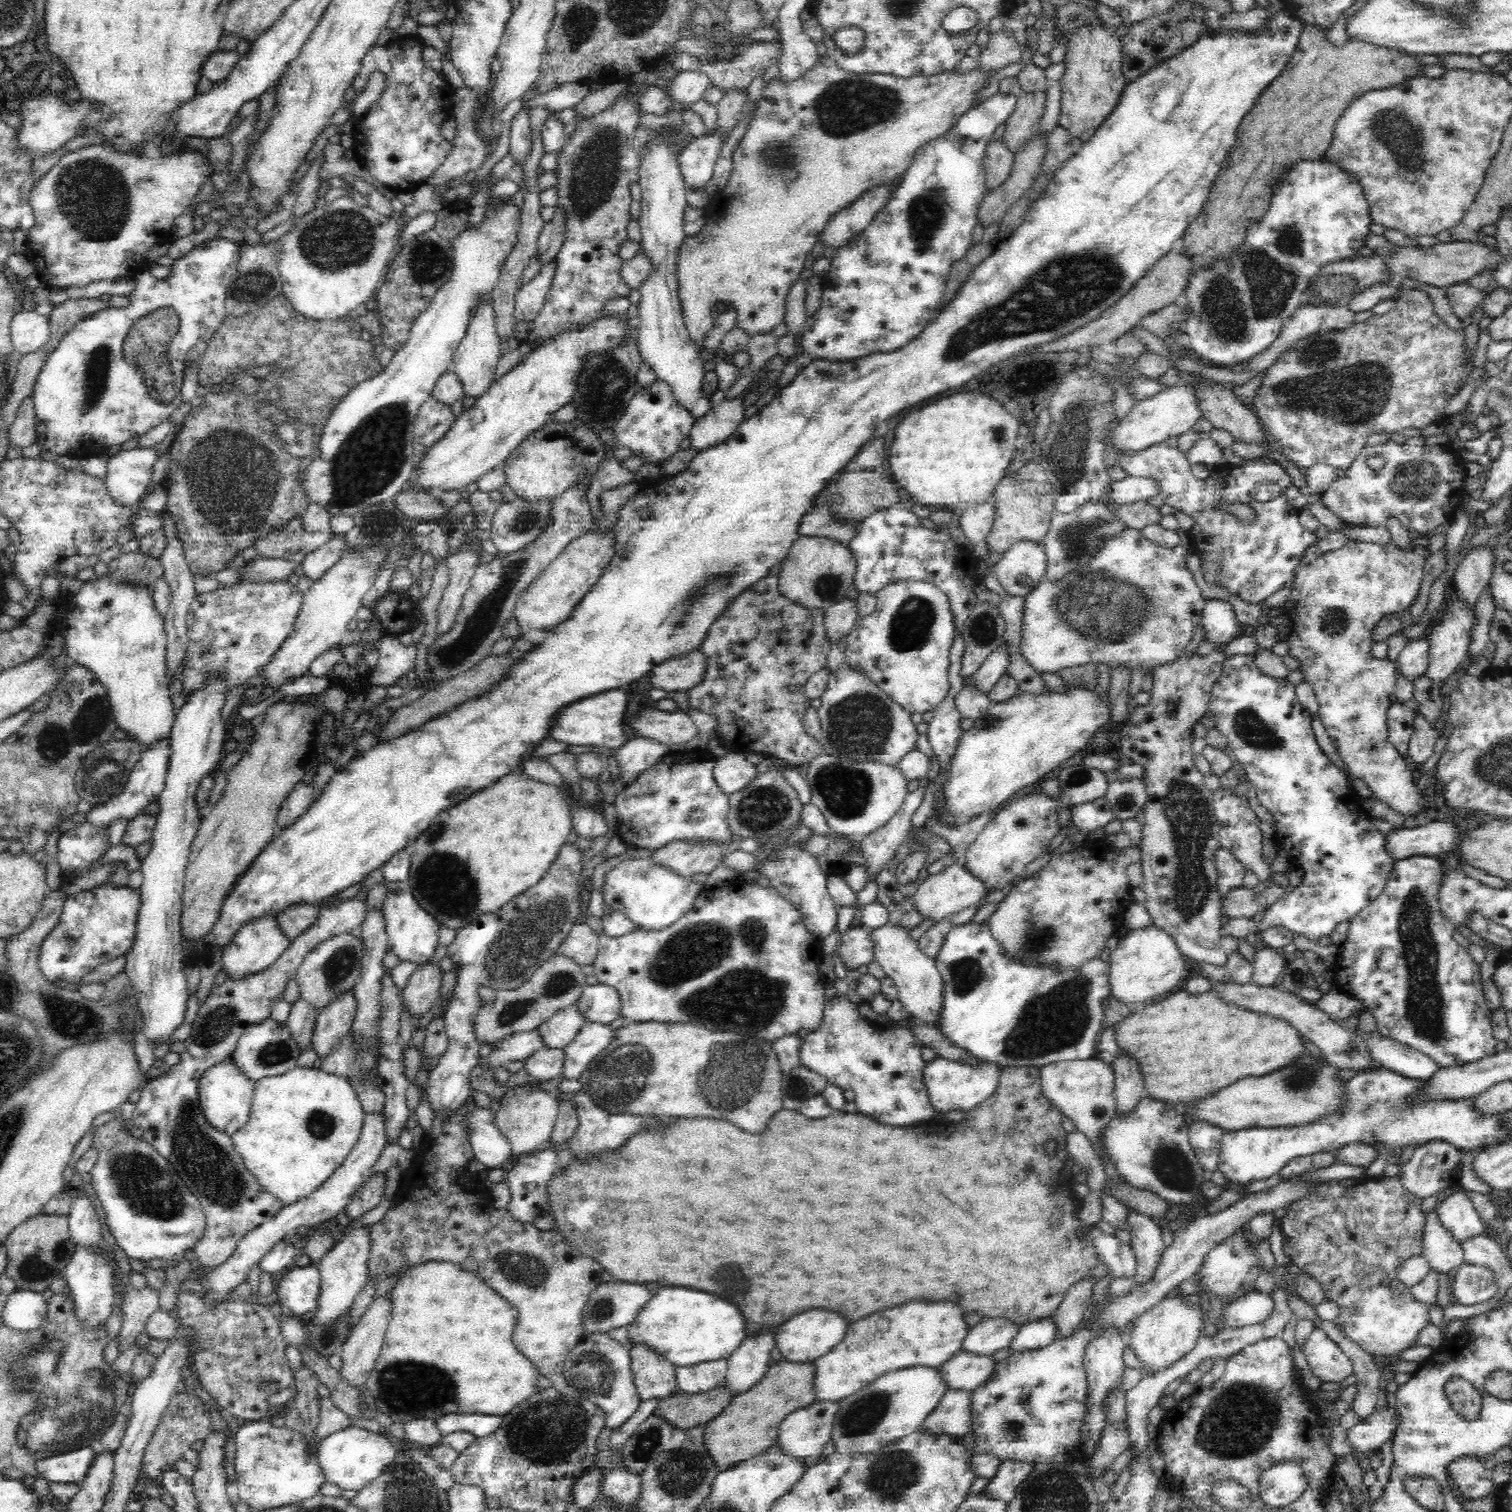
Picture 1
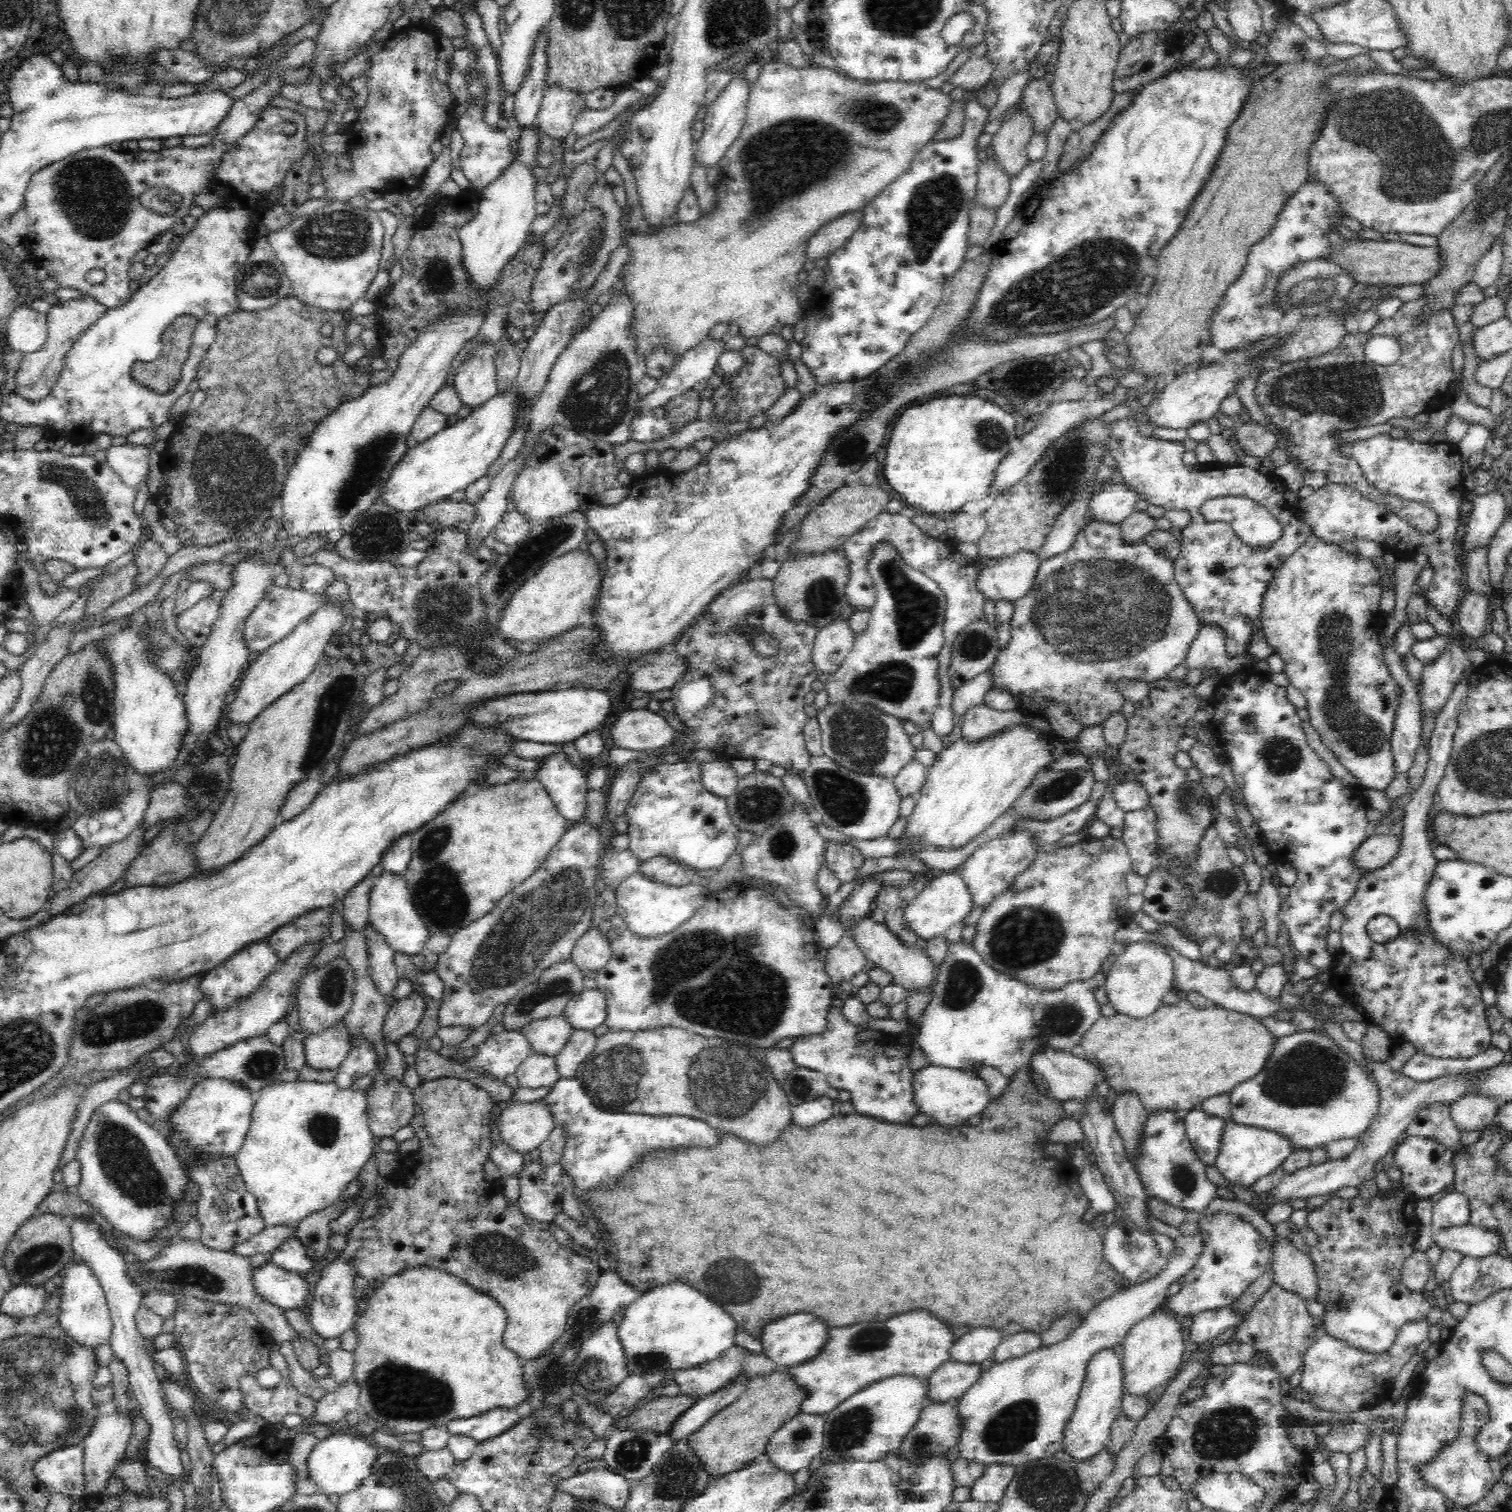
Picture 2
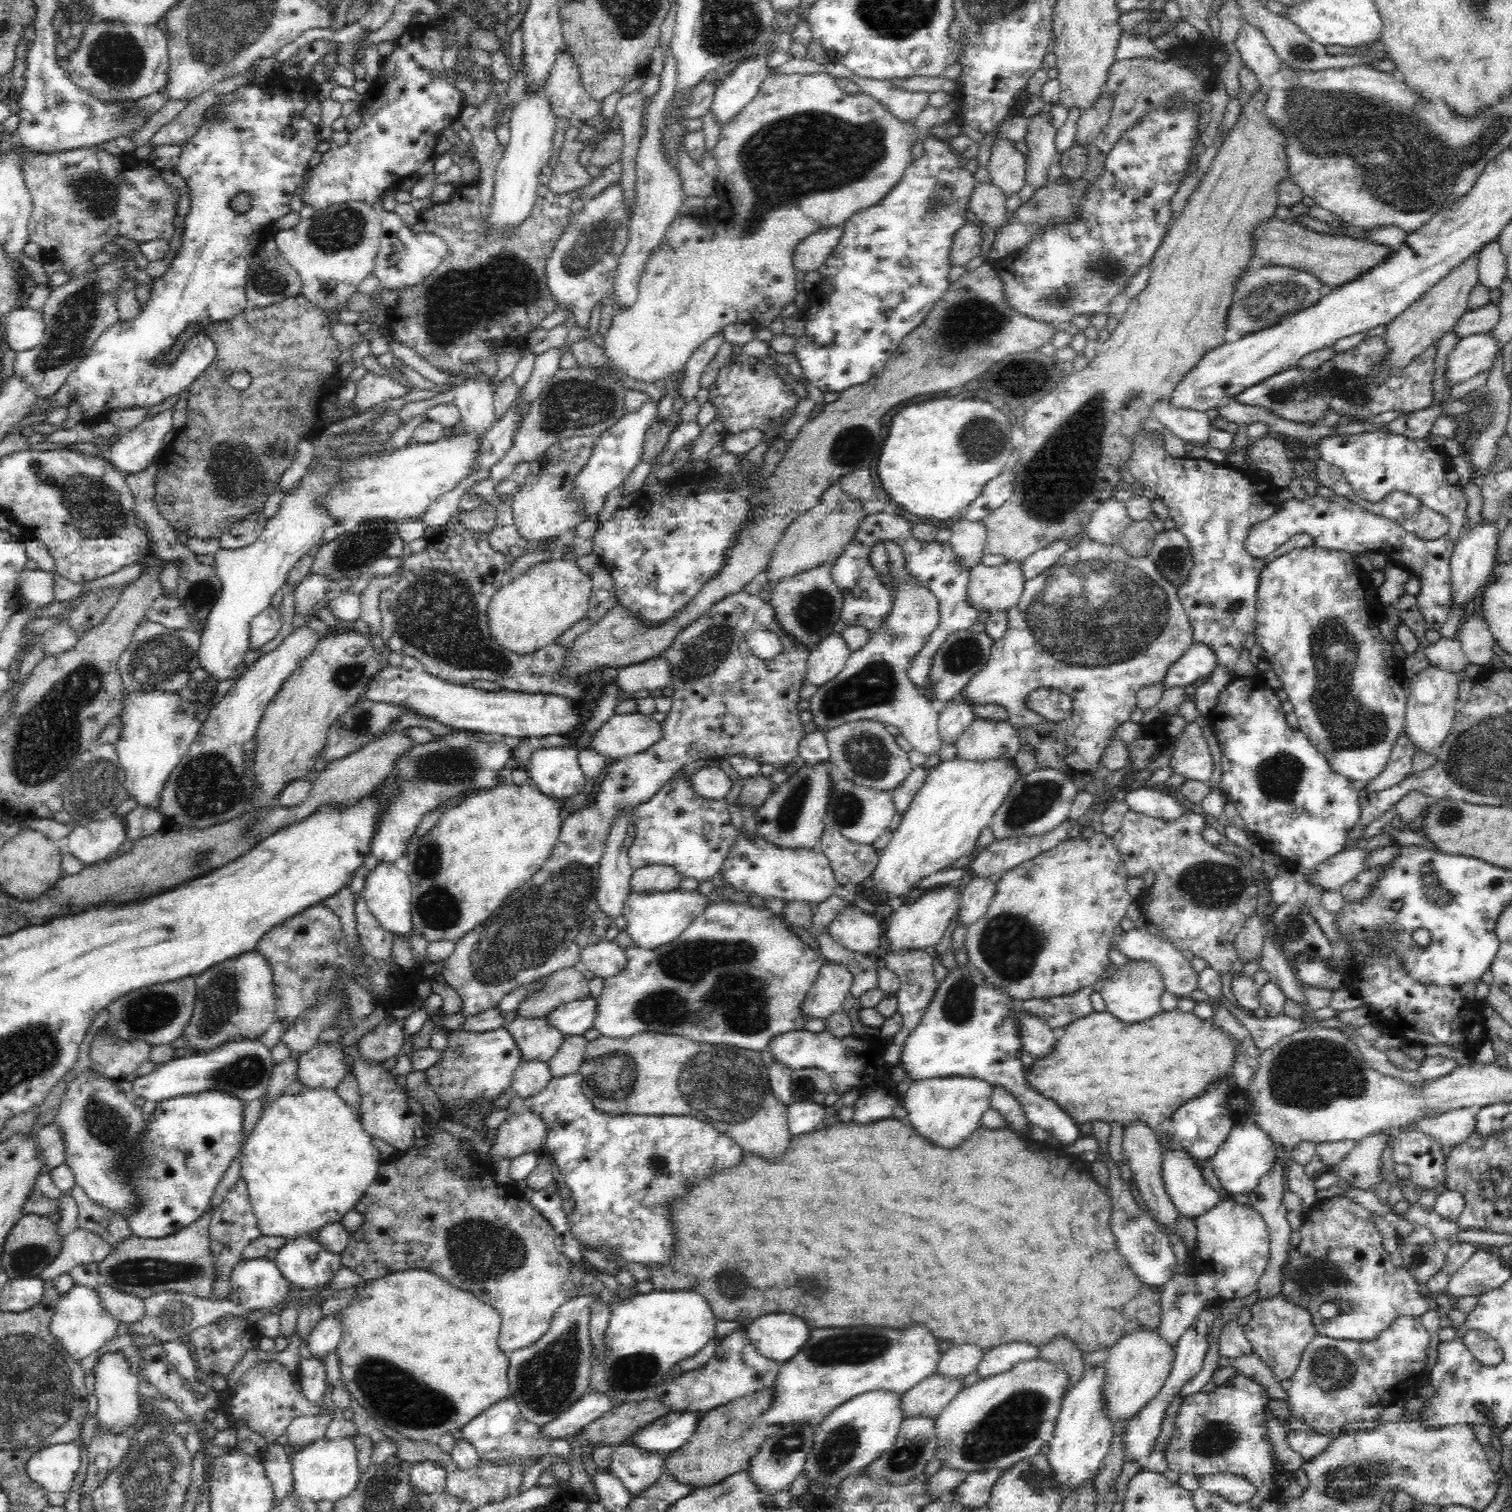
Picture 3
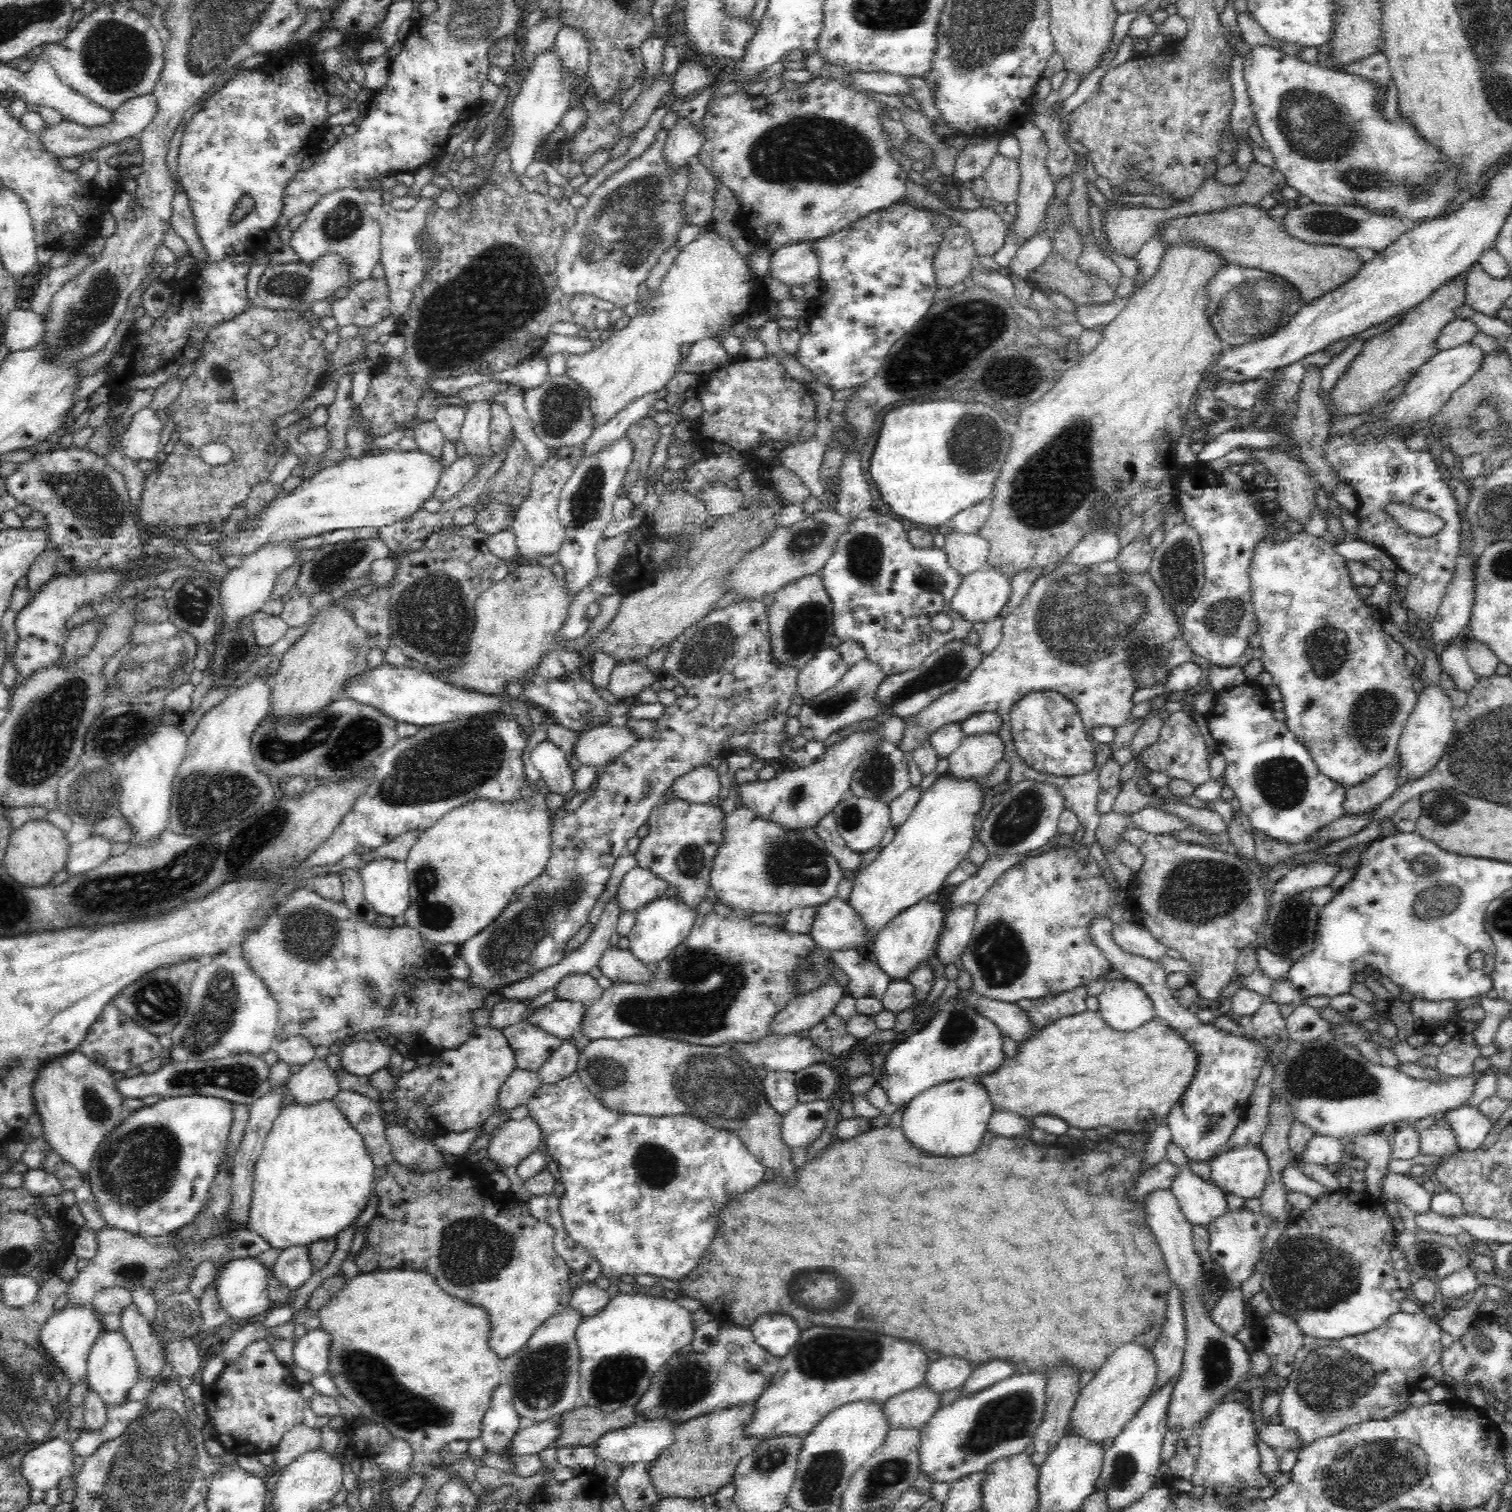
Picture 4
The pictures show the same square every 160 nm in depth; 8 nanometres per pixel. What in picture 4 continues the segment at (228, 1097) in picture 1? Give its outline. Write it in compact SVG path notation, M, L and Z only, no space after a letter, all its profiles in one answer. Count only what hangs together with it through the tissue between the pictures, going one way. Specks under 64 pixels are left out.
M191 1095L162 1099L128 1113L122 1123L100 1140L85 1176L105 1226L149 1240L190 1223L208 1200L208 1188L226 1150L234 1105L220 1097Z

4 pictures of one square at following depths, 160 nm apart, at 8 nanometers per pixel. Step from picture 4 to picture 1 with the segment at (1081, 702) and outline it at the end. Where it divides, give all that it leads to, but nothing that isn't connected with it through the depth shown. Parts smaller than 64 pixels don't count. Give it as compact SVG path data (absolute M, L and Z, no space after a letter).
M1122 528L1118 534L1110 534L1106 538L1100 540L1100 546L1096 550L1096 554L1090 558L1089 564L1080 566L1080 570L1070 572L1066 576L1062 576L1060 580L1047 580L1045 577L1036 588L1033 588L1026 596L1024 596L1024 608L1022 608L1021 621L1021 644L1020 655L1024 660L1034 668L1038 674L1050 673L1058 674L1062 669L1094 664L1106 664L1112 670L1114 667L1126 667L1130 669L1130 674L1134 670L1141 670L1146 676L1147 673L1160 665L1173 663L1178 657L1184 654L1184 650L1188 648L1194 630L1200 625L1203 617L1203 609L1205 606L1202 592L1196 586L1192 574L1186 567L1186 549L1181 545L1174 548L1166 548L1163 545L1149 541L1141 530Z

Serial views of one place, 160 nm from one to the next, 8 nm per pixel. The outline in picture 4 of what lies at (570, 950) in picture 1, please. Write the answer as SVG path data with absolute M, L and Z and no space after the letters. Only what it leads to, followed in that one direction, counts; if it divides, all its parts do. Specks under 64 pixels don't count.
M618 947L606 949L597 966L613 983L643 985L653 979L653 972L647 965L634 957L629 950L620 950Z

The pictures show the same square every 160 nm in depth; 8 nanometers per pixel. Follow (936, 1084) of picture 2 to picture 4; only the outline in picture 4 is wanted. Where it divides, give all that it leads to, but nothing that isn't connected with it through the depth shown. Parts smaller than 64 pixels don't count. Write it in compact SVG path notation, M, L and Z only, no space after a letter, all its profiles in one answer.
M972 1079L953 1080L915 1096L903 1111L900 1127L904 1136L908 1136L908 1140L912 1140L912 1144L916 1144L916 1148L920 1148L922 1152L932 1152L932 1156L966 1156L980 1148L992 1115L991 1097L982 1085L976 1084Z

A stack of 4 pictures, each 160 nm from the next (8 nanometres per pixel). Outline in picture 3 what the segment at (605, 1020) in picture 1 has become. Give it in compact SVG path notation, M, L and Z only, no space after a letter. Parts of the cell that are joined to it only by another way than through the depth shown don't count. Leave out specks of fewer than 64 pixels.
M590 996L560 1004L545 1017L564 1036L582 1036L596 1018L596 1000Z

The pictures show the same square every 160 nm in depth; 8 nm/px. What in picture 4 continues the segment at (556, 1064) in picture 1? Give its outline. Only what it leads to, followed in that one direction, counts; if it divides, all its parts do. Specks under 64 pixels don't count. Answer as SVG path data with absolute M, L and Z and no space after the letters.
M518 1068L504 1081L496 1098L500 1113L510 1113L521 1104L527 1104L542 1084L537 1072Z

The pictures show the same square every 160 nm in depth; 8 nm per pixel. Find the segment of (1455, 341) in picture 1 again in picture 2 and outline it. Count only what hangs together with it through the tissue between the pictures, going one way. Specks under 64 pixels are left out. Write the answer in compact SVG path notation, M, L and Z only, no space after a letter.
M1416 299L1404 303L1395 317L1382 319L1380 324L1374 328L1372 335L1390 336L1400 344L1401 354L1395 364L1381 366L1366 361L1365 345L1369 336L1366 334L1364 336L1347 334L1341 341L1339 348L1325 353L1324 356L1312 357L1294 363L1284 363L1264 371L1262 376L1256 378L1256 387L1254 388L1256 402L1271 420L1271 424L1276 426L1274 430L1288 428L1292 432L1292 438L1286 442L1286 448L1292 450L1290 454L1300 464L1304 464L1307 471L1324 474L1328 483L1351 485L1365 498L1386 505L1396 516L1407 521L1412 528L1419 529L1420 532L1432 533L1437 528L1438 518L1427 504L1414 503L1413 500L1400 499L1392 494L1382 494L1380 490L1373 488L1364 479L1361 469L1355 461L1346 460L1334 452L1334 446L1340 444L1340 440L1330 438L1328 432L1352 430L1352 428L1359 426L1374 426L1386 422L1388 418L1414 416L1420 412L1430 413L1444 404L1450 404L1453 400L1453 396L1450 394L1450 382L1452 382L1453 376L1451 357L1459 340L1458 329L1455 326L1452 310L1441 309L1440 313L1428 314L1426 301Z

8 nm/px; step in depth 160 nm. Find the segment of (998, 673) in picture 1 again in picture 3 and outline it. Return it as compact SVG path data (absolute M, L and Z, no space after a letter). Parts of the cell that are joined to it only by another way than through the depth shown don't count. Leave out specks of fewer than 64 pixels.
M952 699L951 703L943 705L943 709L939 709L937 722L940 740L956 746L960 736L973 723L972 710L972 705L968 701L958 701L958 699Z

